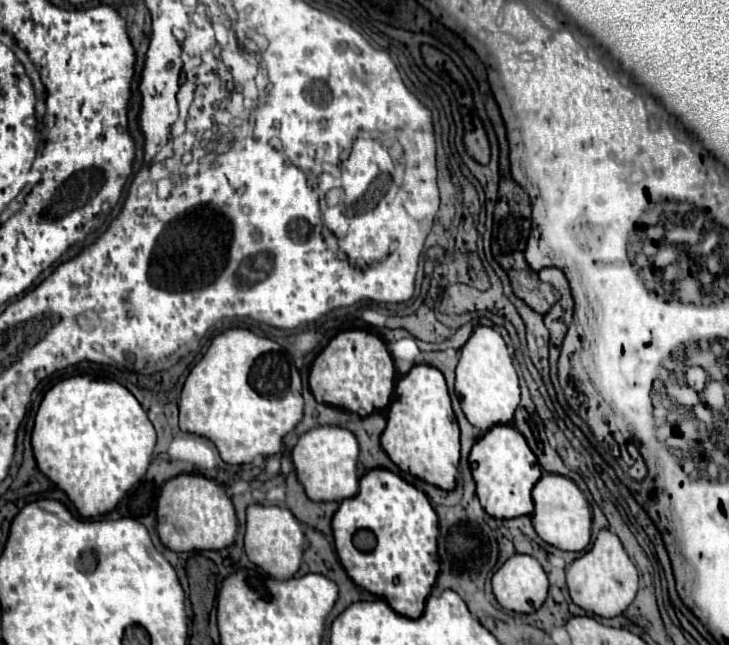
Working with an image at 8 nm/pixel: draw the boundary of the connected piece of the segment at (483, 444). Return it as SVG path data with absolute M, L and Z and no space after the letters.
M501 424L493 426L493 430L487 430L471 448L469 464L477 486L477 498L489 516L517 518L529 516L533 512L531 490L541 476L541 466L525 438L511 424Z

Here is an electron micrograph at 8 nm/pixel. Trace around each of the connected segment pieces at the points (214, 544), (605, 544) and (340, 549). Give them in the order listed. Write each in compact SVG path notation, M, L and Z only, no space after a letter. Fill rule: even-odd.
M179 474L165 482L157 502L157 534L169 550L221 550L233 544L237 518L225 490L205 476Z
M603 528L597 534L593 546L583 556L573 560L565 572L567 572L567 588L571 600L583 610L603 618L613 618L623 614L623 610L633 602L637 594L637 582L639 582L637 570L629 560L627 552L623 550L623 544L617 538L617 534L613 534L607 528Z
M373 468L365 472L359 480L359 492L353 498L347 498L339 504L333 514L333 536L335 536L335 552L351 576L351 580L365 588L367 592L381 596L397 614L405 618L419 618L425 608L425 598L431 586L437 580L439 560L437 560L437 514L429 502L429 498L407 484L403 478L385 468ZM357 530L371 530L375 534L375 546L369 550L359 550L353 544L353 536Z

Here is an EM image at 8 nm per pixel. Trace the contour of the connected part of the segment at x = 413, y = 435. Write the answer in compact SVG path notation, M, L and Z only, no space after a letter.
M417 364L407 372L407 376L399 378L395 398L387 410L387 426L381 434L381 446L403 472L443 490L455 488L459 466L459 426L451 408L445 378L437 368Z

